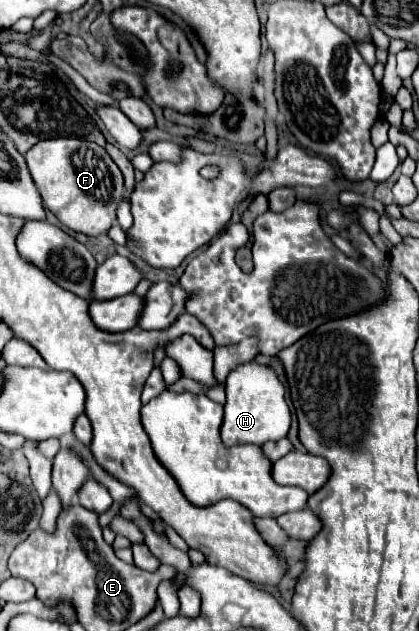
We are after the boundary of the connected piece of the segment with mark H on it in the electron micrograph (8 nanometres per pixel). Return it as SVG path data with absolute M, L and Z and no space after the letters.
M250 361L238 365L228 375L224 423L222 423L224 445L238 445L238 443L264 445L266 441L278 441L288 435L290 423L292 423L292 413L286 403L284 385L270 365L260 365Z

